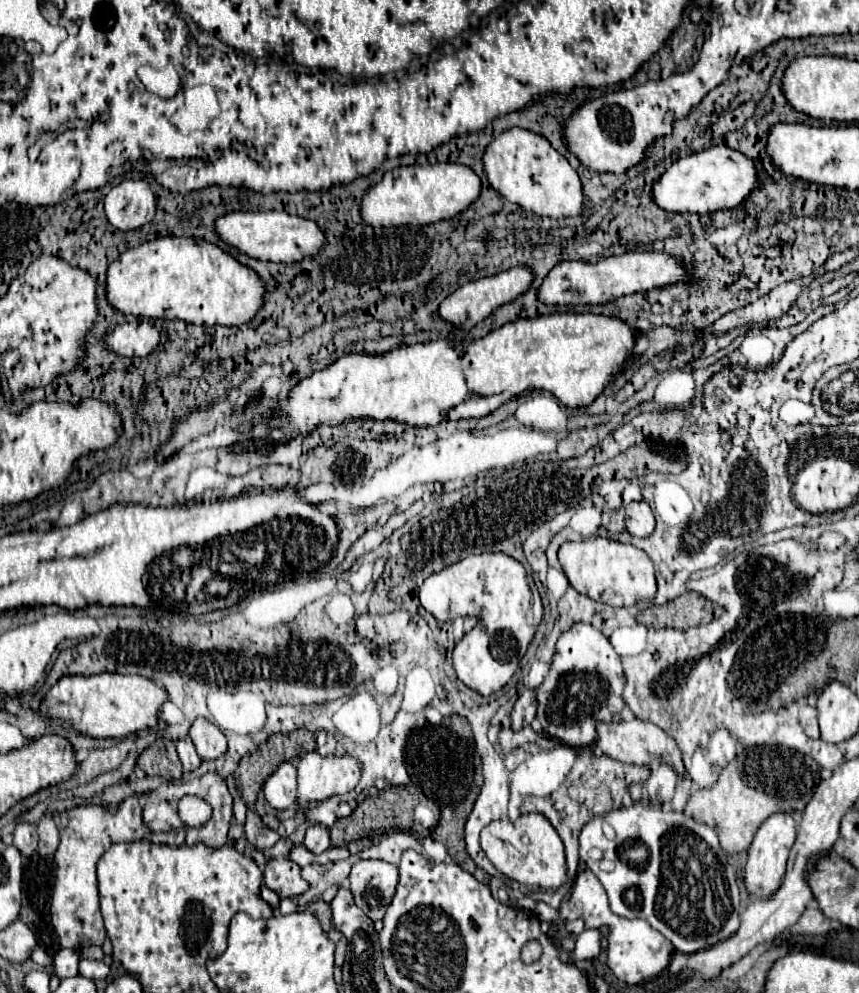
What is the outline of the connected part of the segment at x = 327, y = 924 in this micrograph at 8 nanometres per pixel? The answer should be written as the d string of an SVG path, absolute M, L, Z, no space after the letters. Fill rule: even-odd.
M315 901L315 903L311 903L309 907L307 907L317 919L319 919L319 923L321 923L321 929L325 931L325 933L329 933L329 929L333 927L331 925L331 907L329 907L329 903L325 903L325 901Z

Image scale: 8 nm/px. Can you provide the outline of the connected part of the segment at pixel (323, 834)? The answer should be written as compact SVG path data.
M313 825L307 829L305 833L305 847L313 853L323 853L329 849L329 831L325 827L319 827L319 825Z

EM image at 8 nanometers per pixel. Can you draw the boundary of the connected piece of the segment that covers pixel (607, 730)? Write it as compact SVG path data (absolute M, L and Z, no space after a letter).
M633 717L631 721L621 721L621 723L613 723L613 721L611 723L599 723L597 733L599 733L597 747L607 757L613 757L613 759L623 761L623 763L633 763L633 765L651 765L651 761L663 759L663 763L669 763L677 771L679 779L685 773L681 751L679 751L675 739L669 737L663 729L659 729L657 725L653 725L649 721L641 721L641 719Z

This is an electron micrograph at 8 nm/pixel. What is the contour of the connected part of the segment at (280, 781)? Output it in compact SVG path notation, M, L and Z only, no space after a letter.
M291 763L279 765L279 769L265 781L265 799L275 809L287 809L297 799L297 769Z

